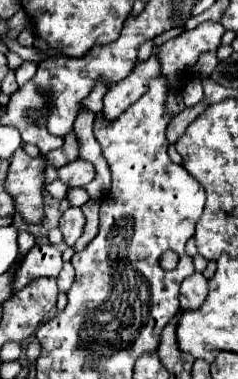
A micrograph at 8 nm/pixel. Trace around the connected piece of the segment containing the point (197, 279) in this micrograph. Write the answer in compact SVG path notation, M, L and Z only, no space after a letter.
M193 273L181 283L181 309L195 311L207 299L207 279L201 273Z

